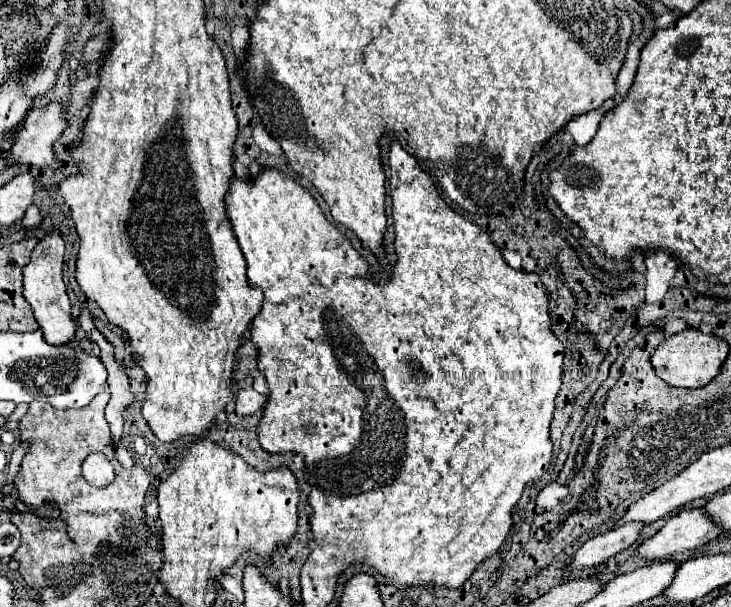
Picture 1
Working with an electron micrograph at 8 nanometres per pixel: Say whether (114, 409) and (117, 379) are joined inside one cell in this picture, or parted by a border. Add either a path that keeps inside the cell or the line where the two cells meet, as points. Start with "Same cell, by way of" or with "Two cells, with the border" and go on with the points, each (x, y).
Same cell, by way of (118, 394)

